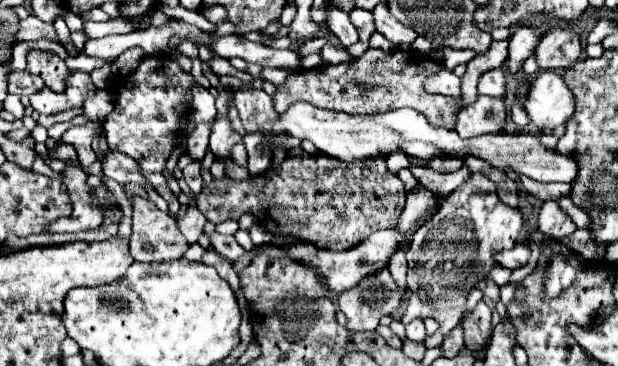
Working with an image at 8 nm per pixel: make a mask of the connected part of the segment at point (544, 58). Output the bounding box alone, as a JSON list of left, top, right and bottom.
[536,29,582,69]

